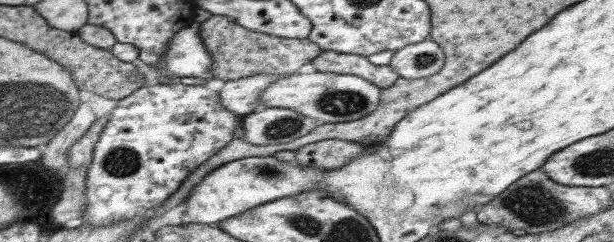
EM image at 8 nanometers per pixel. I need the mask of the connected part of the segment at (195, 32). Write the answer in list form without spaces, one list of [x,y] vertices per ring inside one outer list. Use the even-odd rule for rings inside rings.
[[[193,22],[189,27],[176,31],[176,35],[172,35],[172,44],[163,56],[164,59],[154,67],[139,63],[139,71],[145,75],[146,86],[159,84],[164,77],[171,80],[196,77],[205,81],[214,78],[210,76],[212,57],[204,47],[200,23]]]

